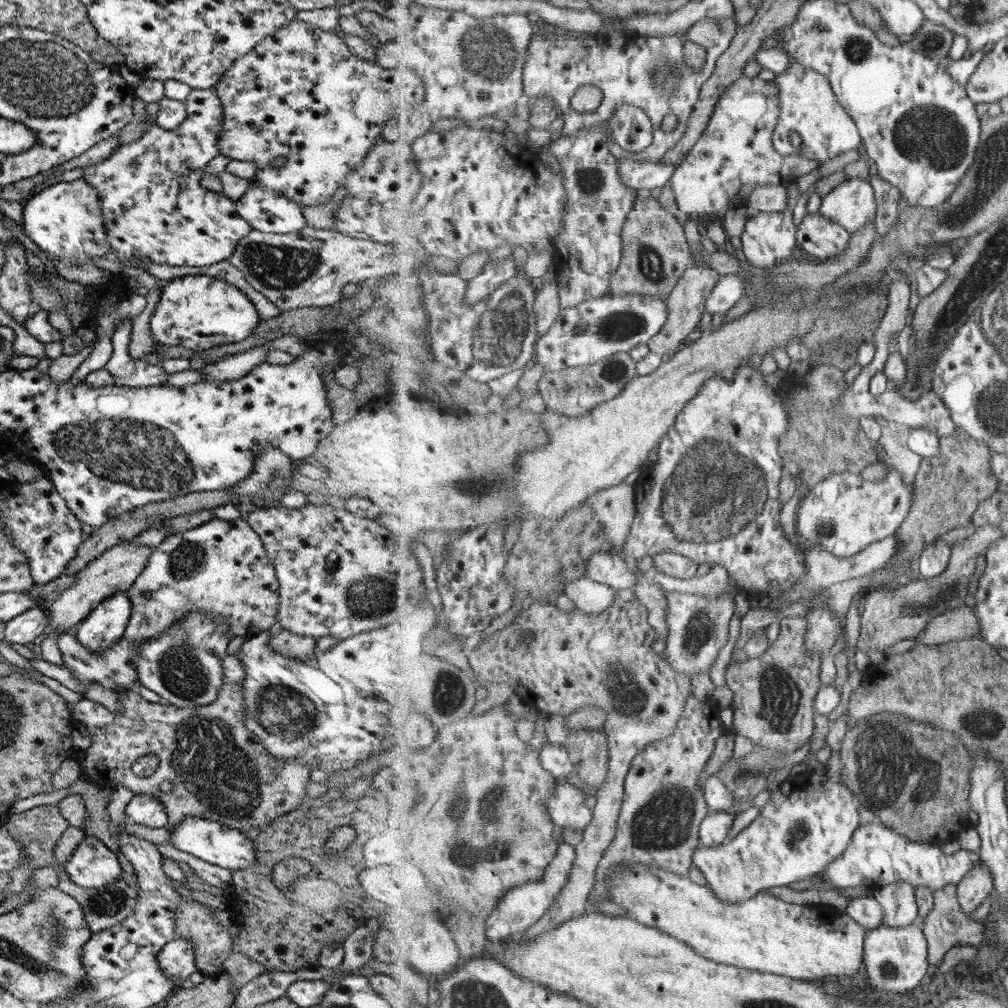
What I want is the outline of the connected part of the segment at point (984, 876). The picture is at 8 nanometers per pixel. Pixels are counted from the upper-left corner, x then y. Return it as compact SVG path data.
M981 860L981 863L958 884L958 899L966 915L975 912L989 898L989 894L995 891L994 878L989 865Z

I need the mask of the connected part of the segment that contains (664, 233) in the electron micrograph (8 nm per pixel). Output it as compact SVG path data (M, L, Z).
M649 197L634 204L624 224L622 239L622 263L612 276L610 294L638 293L667 300L694 260L683 224L669 210L663 209L657 200Z

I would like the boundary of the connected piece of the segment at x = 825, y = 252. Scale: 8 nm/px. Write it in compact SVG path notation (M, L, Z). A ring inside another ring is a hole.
M809 213L798 226L798 244L817 258L837 256L847 250L851 234L844 225L823 214Z

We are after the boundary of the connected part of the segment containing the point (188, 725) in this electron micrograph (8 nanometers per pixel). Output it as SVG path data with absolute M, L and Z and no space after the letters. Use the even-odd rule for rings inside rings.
M223 683L221 688L218 690L215 700L209 704L204 704L196 707L185 707L177 708L173 705L168 705L167 703L153 704L147 702L140 689L134 688L132 690L119 690L117 691L118 699L121 705L114 714L114 719L111 724L107 726L102 726L101 728L87 727L87 731L91 736L91 744L88 748L83 750L77 760L83 778L88 782L93 782L102 787L112 788L114 783L119 783L128 788L132 794L143 794L143 796L155 797L155 800L161 804L166 813L166 818L168 821L168 826L177 825L181 821L189 819L189 817L203 818L205 820L211 820L212 822L236 829L241 833L249 831L251 828L257 828L261 832L269 824L275 822L277 818L285 816L287 812L293 812L299 808L303 800L306 799L305 794L305 784L309 781L308 773L310 771L309 767L302 764L297 764L295 761L282 761L277 757L271 756L263 747L262 744L258 742L258 736L253 734L250 730L244 727L244 716L242 714L243 704L242 704L242 684L239 683ZM143 754L153 754L157 756L157 768L155 771L147 777L139 777L133 774L131 771L131 764L143 756Z

